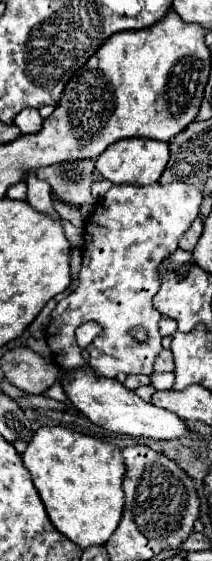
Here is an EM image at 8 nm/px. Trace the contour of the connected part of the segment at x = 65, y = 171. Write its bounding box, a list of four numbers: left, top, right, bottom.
[38,159,94,207]

